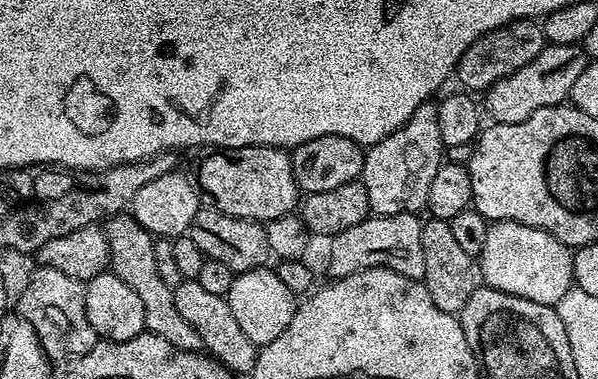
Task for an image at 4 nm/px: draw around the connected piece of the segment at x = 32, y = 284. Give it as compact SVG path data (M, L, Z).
M36 267L20 293L18 313L27 319L30 327L34 327L49 362L63 361L65 357L80 357L97 343L94 327L90 327L90 319L86 319L84 285L70 279L70 275L62 275L62 271Z

